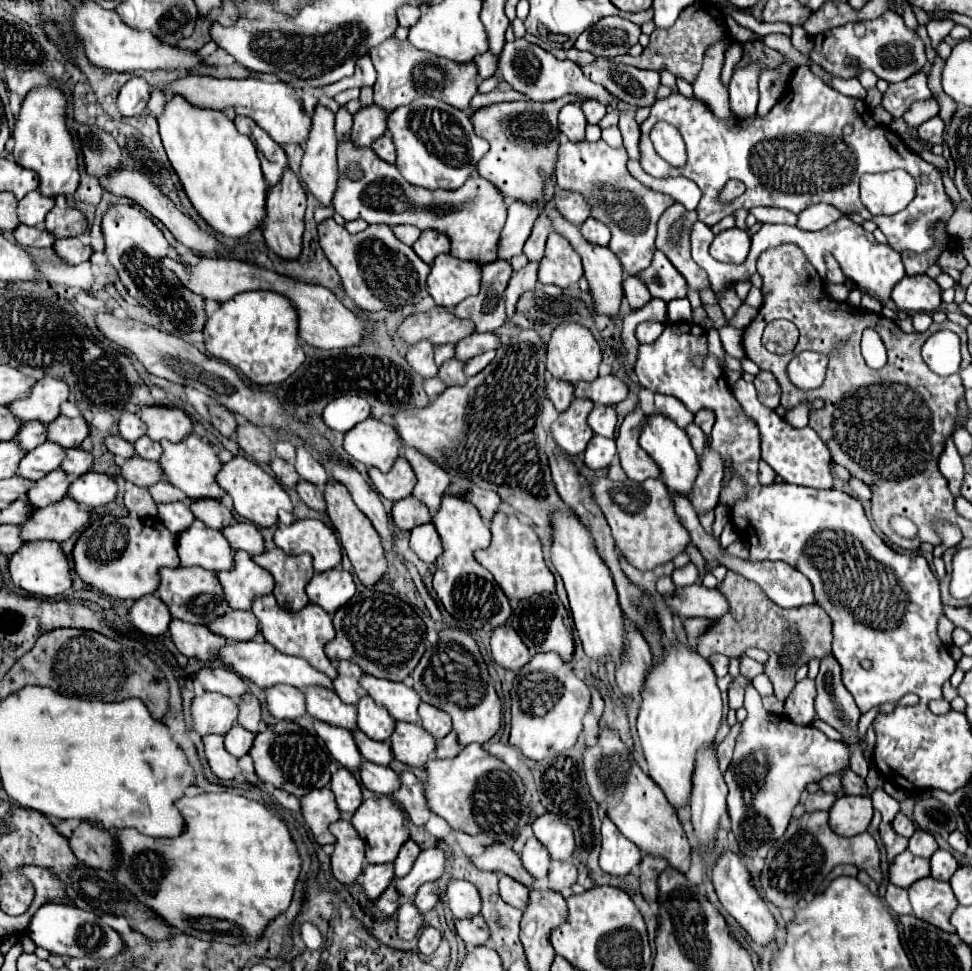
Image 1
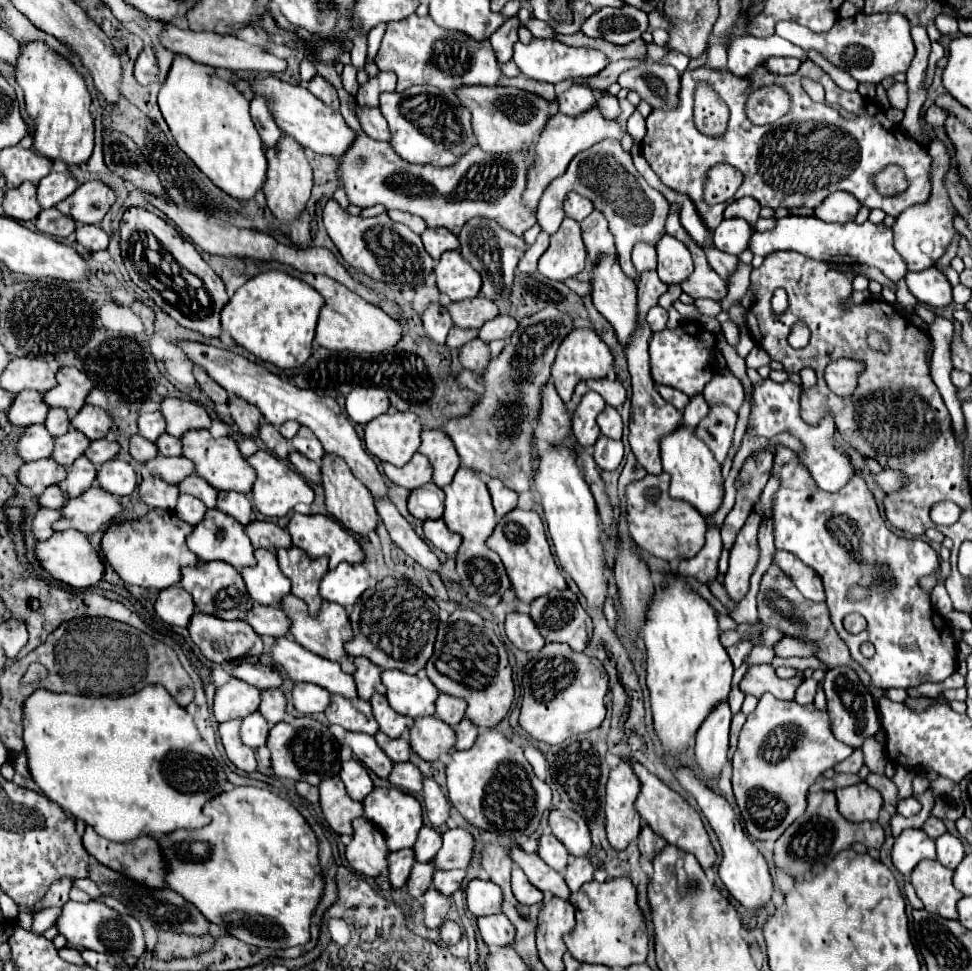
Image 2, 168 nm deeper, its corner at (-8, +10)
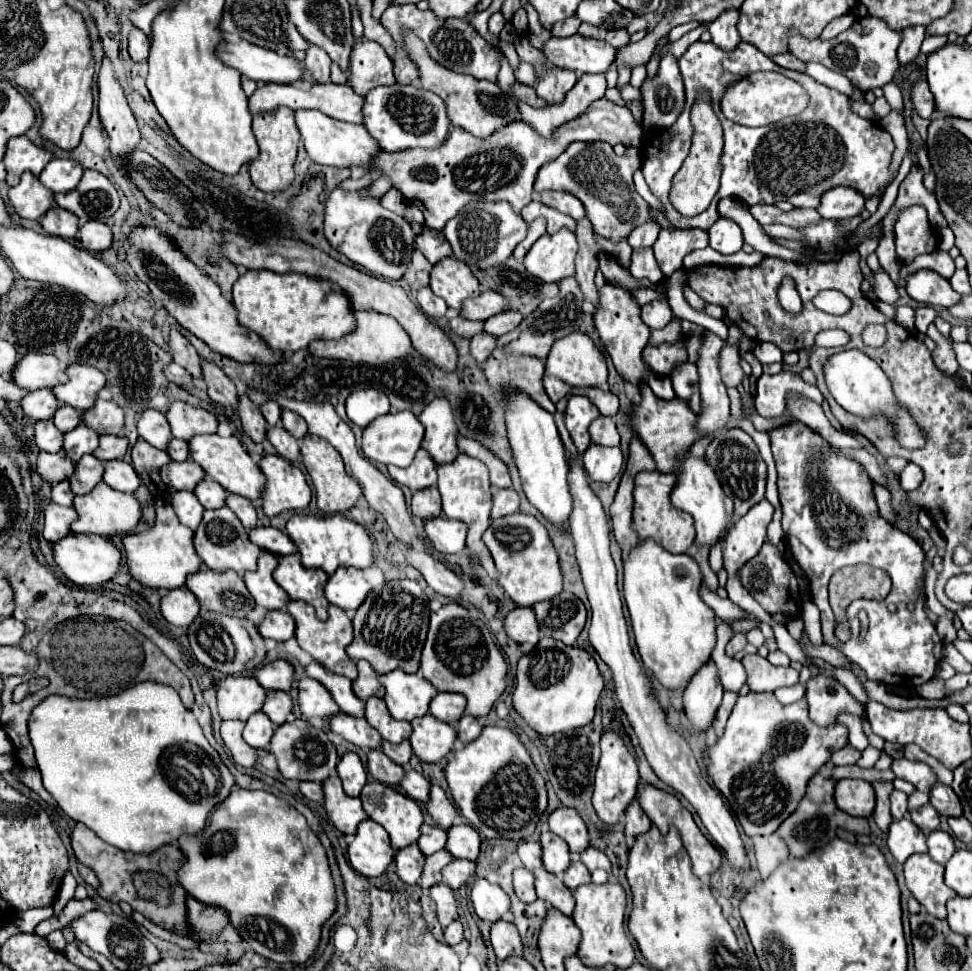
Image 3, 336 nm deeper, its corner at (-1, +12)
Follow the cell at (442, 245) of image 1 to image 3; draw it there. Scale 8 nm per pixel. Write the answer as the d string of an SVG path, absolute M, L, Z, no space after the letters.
M423 227L423 231L417 235L415 243L417 243L417 249L427 257L429 263L437 263L437 261L453 255L451 245L447 243L447 239L441 231L431 231L431 229Z

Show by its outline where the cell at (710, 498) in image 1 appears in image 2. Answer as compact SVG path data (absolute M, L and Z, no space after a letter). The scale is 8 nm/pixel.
M718 403L718 405L710 407L708 415L694 429L694 435L708 445L708 449L712 451L712 455L718 463L724 463L724 459L728 455L736 419L738 419L736 411Z

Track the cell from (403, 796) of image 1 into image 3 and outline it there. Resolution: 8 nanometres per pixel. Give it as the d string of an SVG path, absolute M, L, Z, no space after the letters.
M431 785L431 793L429 793L429 801L427 805L427 813L433 817L433 821L443 827L449 829L457 817L457 811L453 807L453 803L447 799L445 791L439 785Z

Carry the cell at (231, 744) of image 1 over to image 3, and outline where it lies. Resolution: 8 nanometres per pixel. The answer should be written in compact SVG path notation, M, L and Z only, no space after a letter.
M257 711L255 715L251 715L247 721L245 721L245 729L243 729L243 739L247 745L255 747L255 749L265 749L271 741L271 735L273 735L275 727L273 723L267 719L265 713Z

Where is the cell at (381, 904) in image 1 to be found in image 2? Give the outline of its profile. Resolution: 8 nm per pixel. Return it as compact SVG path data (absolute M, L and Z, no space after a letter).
M432 861L430 863L416 863L414 869L412 869L412 873L410 873L410 879L406 883L408 893L412 897L416 897L416 899L422 897L428 891L428 887L432 885L434 873L436 873L436 867L434 867Z

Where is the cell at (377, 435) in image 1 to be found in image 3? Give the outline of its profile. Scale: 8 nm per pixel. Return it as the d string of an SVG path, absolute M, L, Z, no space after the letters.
M391 411L379 419L375 419L375 423L369 423L363 429L363 455L375 463L383 463L383 465L395 465L395 467L407 467L419 445L423 439L423 425L419 423L419 419L411 413L411 411Z

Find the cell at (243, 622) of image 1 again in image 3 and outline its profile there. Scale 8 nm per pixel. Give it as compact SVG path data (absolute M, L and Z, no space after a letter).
M269 611L263 621L257 625L261 637L271 637L275 641L287 641L295 633L295 621L285 611Z

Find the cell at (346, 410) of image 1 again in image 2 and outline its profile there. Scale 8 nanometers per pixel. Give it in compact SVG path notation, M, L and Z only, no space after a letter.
M356 387L346 397L346 411L352 421L366 425L390 409L386 391L376 387Z

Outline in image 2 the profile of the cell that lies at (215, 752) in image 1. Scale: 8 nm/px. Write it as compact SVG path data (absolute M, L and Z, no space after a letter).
M234 719L234 721L226 721L226 723L220 723L218 727L218 733L222 737L222 743L224 743L224 749L226 749L226 755L228 759L242 771L256 771L256 757L254 757L254 749L246 747L242 741L240 741L240 719Z

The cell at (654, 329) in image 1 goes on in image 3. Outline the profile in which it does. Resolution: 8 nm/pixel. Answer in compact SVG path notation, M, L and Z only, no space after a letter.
M651 301L641 307L641 319L651 329L663 329L671 321L673 313L667 301Z

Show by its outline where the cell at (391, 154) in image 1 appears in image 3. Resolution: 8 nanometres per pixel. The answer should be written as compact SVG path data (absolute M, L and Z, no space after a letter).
M265 83L257 87L257 91L249 97L249 111L251 115L257 115L261 111L275 111L277 107L291 107L291 109L319 109L325 115L331 115L339 121L347 123L363 123L363 97L359 97L349 85L313 85L313 87L301 87L301 85L283 85L283 83Z

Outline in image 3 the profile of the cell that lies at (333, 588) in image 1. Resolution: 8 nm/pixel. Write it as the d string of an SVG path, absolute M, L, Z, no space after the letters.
M339 567L327 581L325 587L325 599L343 611L351 609L355 611L367 593L371 591L369 581L365 579L361 569L355 567Z

